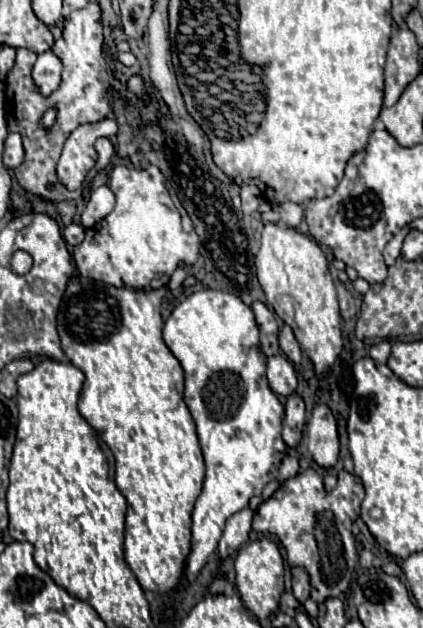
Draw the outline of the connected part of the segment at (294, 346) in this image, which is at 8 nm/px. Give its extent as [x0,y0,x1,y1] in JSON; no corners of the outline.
[279,326,303,364]

